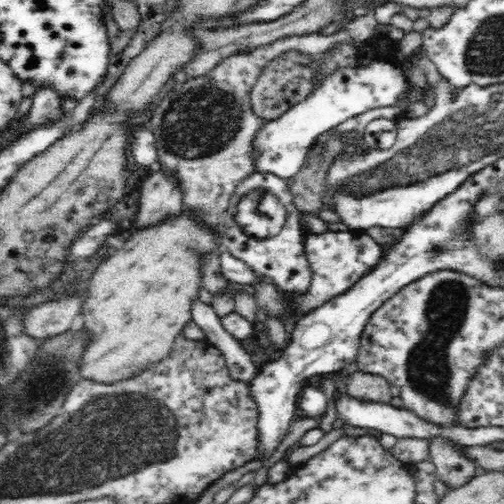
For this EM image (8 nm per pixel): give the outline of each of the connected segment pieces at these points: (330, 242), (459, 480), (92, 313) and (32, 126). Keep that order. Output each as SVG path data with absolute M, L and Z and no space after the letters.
M356 230L327 231L321 234L306 231L304 249L310 262L312 280L310 288L304 294L290 293L287 302L291 312L298 310L305 315L327 300L346 292L357 280L360 280L383 256L384 246L377 244L366 232Z
M432 437L427 442L430 447L429 459L435 465L437 479L450 490L462 486L476 476L476 464L462 453L461 445L456 441L446 437Z
M182 212L182 214L174 214L173 217L168 217L155 225L146 226L143 229L138 229L138 232L132 233L132 236L125 240L124 248L114 252L112 256L108 256L108 260L104 258L95 260L94 272L88 281L86 297L82 303L84 326L98 330L98 334L94 338L98 338L98 342L92 342L94 346L90 346L90 350L86 350L86 362L82 362L82 376L84 378L92 378L94 381L114 382L121 381L122 378L130 377L130 374L138 374L146 369L146 366L152 366L154 362L164 358L171 350L176 338L183 332L184 326L192 321L192 310L196 300L198 300L198 292L202 288L202 274L200 274L200 256L214 255L216 248L220 246L218 242L218 234L210 232L206 228L206 224L202 224L200 220L196 220L192 216L192 212Z
M38 87L34 91L33 102L28 113L28 119L3 143L6 148L16 138L22 138L30 130L38 130L48 122L58 122L62 118L61 96L54 87Z

